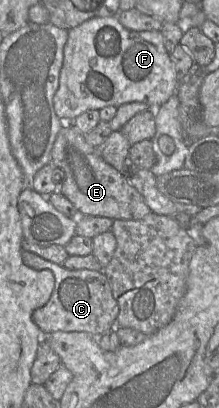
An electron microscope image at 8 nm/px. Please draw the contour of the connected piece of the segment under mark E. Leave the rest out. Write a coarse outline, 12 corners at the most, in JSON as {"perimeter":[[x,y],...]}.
{"perimeter":[[64,122],[51,163],[84,215],[152,212],[127,175]]}

